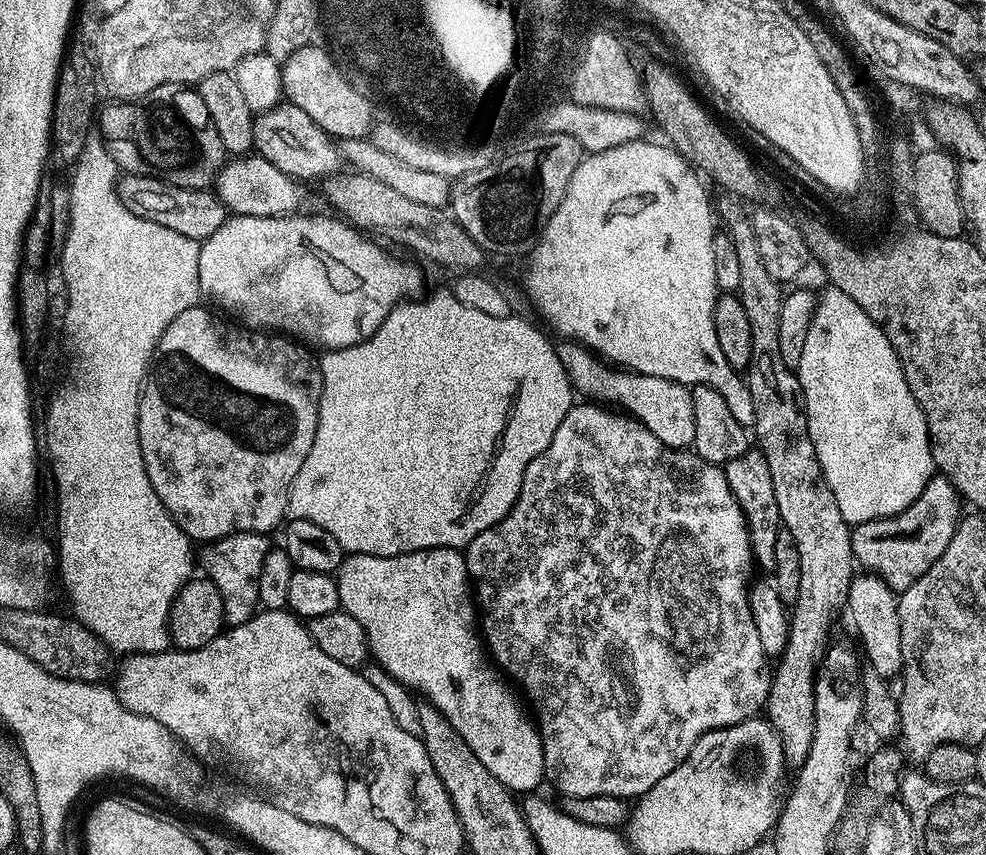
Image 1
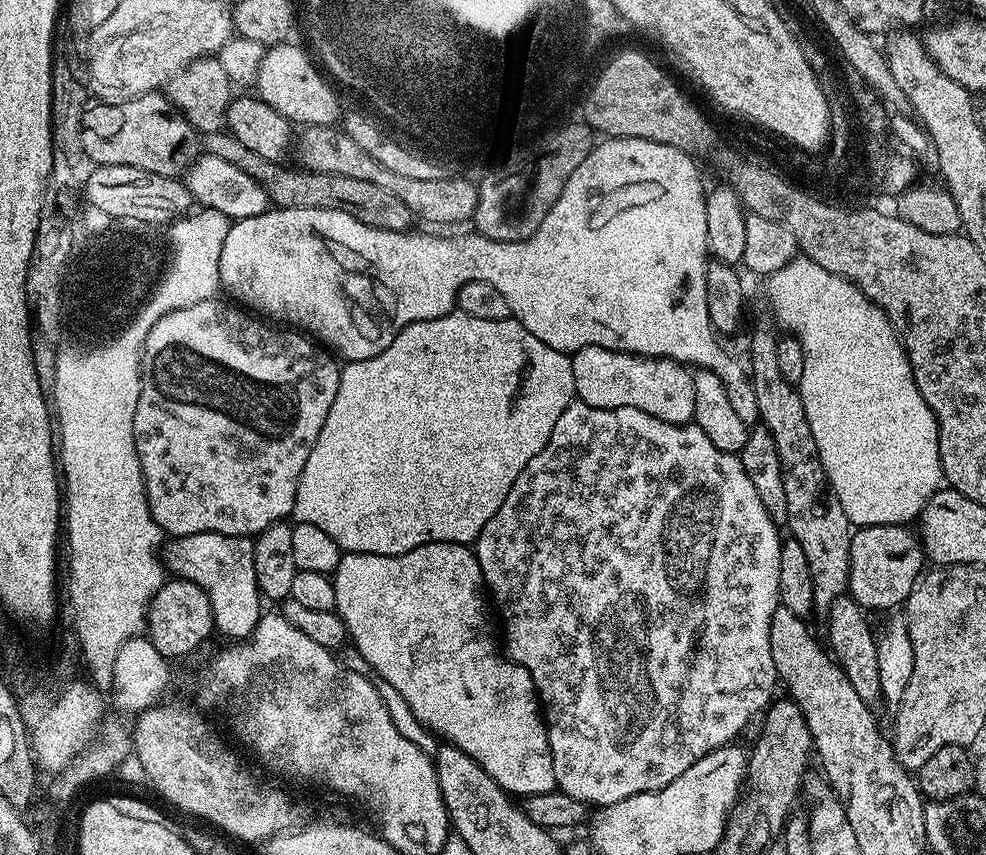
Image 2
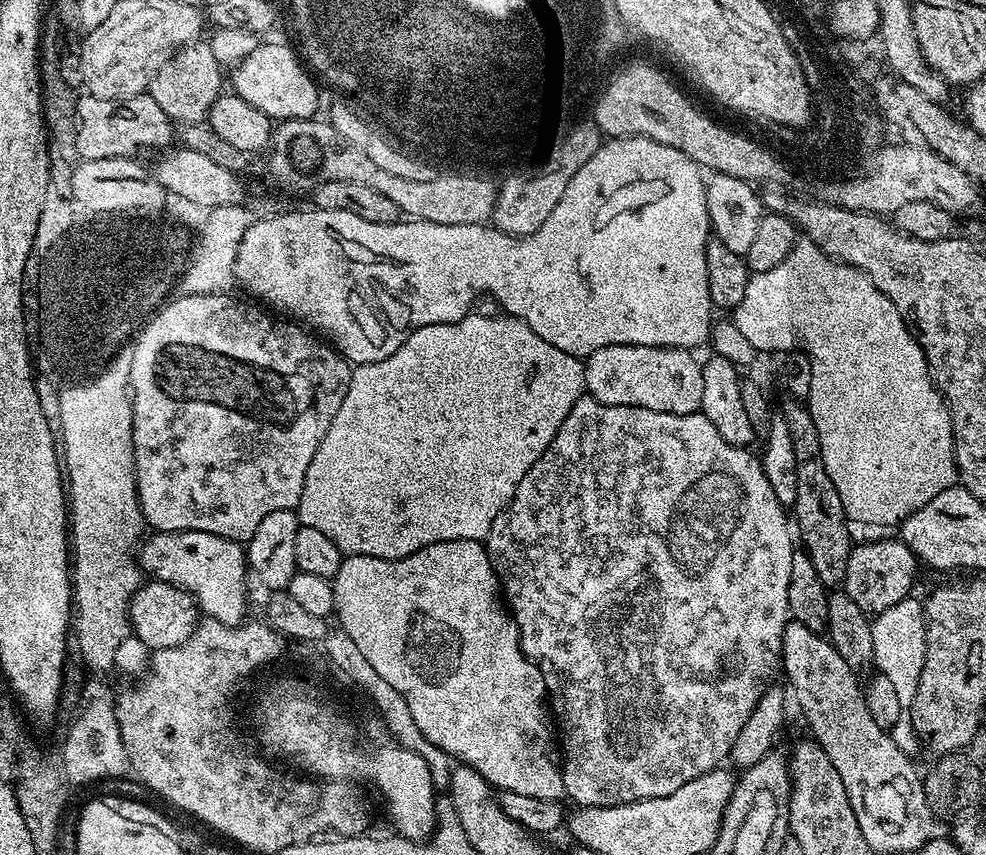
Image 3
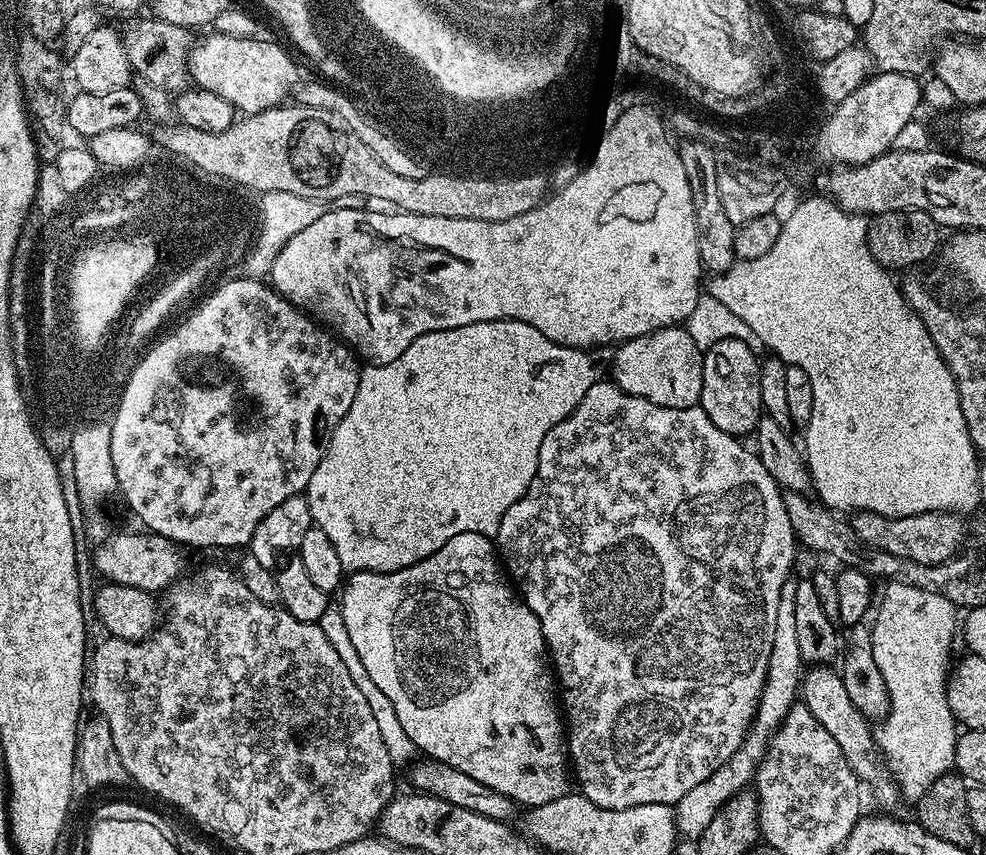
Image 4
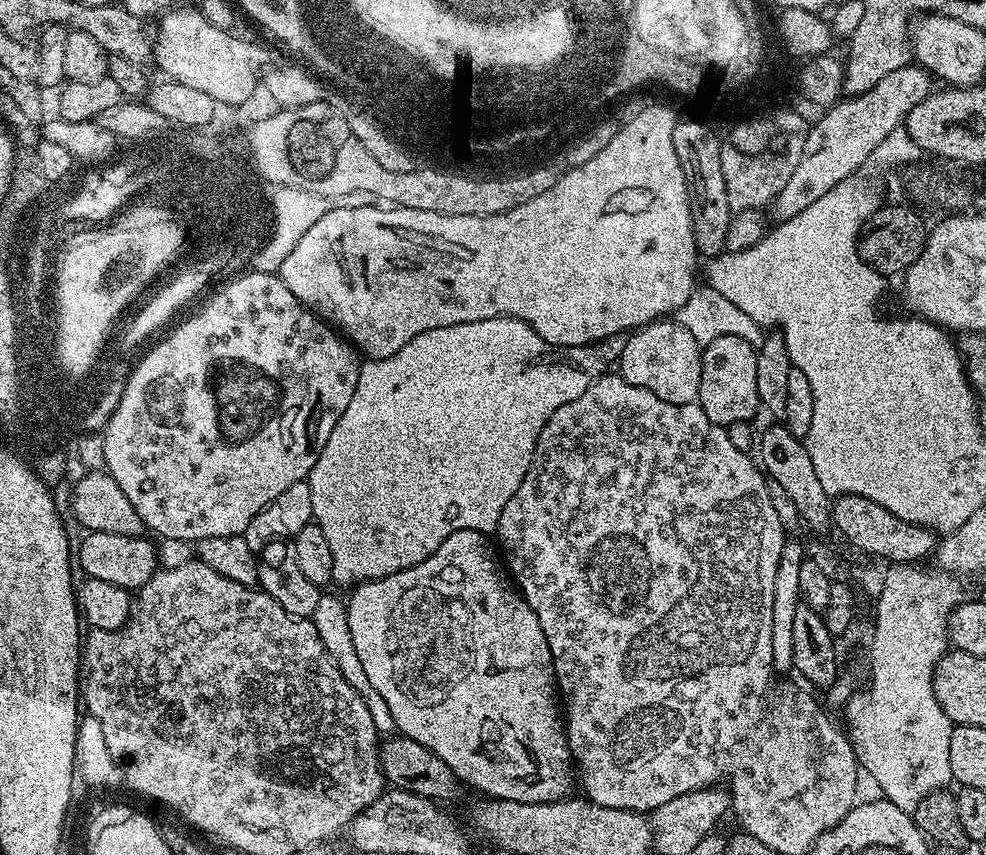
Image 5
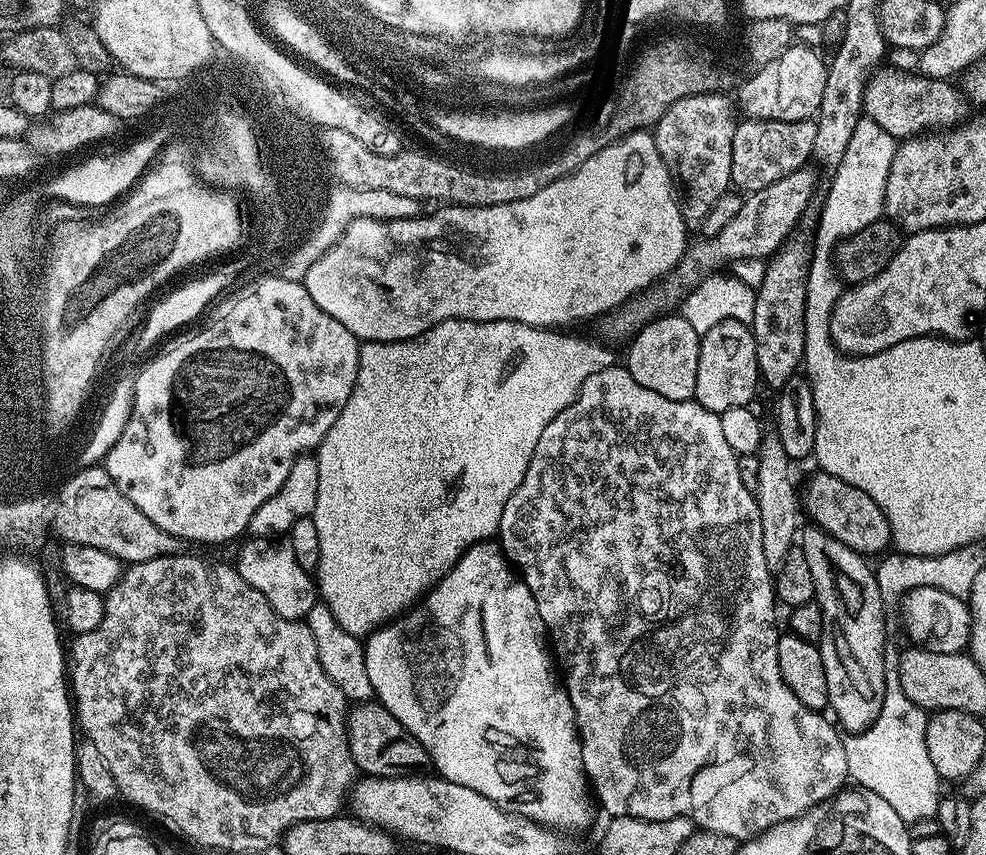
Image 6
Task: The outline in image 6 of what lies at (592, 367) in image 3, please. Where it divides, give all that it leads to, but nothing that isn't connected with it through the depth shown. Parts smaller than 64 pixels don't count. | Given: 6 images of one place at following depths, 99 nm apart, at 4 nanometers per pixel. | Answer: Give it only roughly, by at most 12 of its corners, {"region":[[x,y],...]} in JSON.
{"region":[[657,315],[631,339],[626,367],[662,398],[696,394],[701,335]]}

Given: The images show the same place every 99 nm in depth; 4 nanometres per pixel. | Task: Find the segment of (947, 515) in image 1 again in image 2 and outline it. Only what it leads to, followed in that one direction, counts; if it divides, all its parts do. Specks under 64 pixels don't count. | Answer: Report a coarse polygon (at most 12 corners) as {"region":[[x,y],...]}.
{"region":[[911,527],[856,528],[848,592],[865,610],[901,607],[921,579]]}

